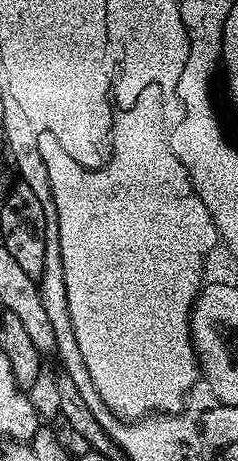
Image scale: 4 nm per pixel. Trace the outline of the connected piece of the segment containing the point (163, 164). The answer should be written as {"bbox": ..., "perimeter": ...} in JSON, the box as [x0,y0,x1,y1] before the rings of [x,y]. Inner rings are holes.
{"bbox":[39,107,221,415],"perimeter":[[[123,107],[123,111],[119,111],[119,119],[115,119],[115,123],[119,123],[119,127],[115,127],[115,163],[111,163],[111,171],[103,171],[103,175],[83,175],[83,171],[75,171],[75,167],[71,167],[71,159],[67,159],[67,155],[63,155],[59,147],[55,147],[55,139],[51,139],[51,135],[43,135],[43,139],[39,139],[39,147],[43,147],[43,156],[47,158],[51,183],[55,186],[55,203],[59,203],[59,224],[63,226],[63,263],[67,263],[67,295],[71,295],[71,319],[75,319],[75,335],[79,335],[83,359],[87,359],[87,367],[91,367],[91,375],[95,375],[95,383],[99,383],[99,391],[103,391],[103,399],[107,399],[107,403],[111,403],[111,407],[115,407],[117,411],[123,411],[123,415],[139,415],[139,412],[148,411],[153,407],[160,408],[163,412],[168,408],[182,407],[180,396],[195,375],[191,347],[187,346],[186,329],[191,325],[188,310],[191,296],[195,296],[199,259],[211,243],[218,243],[221,238],[214,220],[208,216],[208,208],[200,206],[199,200],[192,196],[195,188],[188,177],[189,172],[181,169],[181,165],[177,165],[176,160],[167,152],[163,143],[161,113],[149,115],[147,125],[147,113],[129,111],[129,107]],[[127,181],[129,195],[125,195],[127,207],[123,207],[123,187],[127,187]]]}

